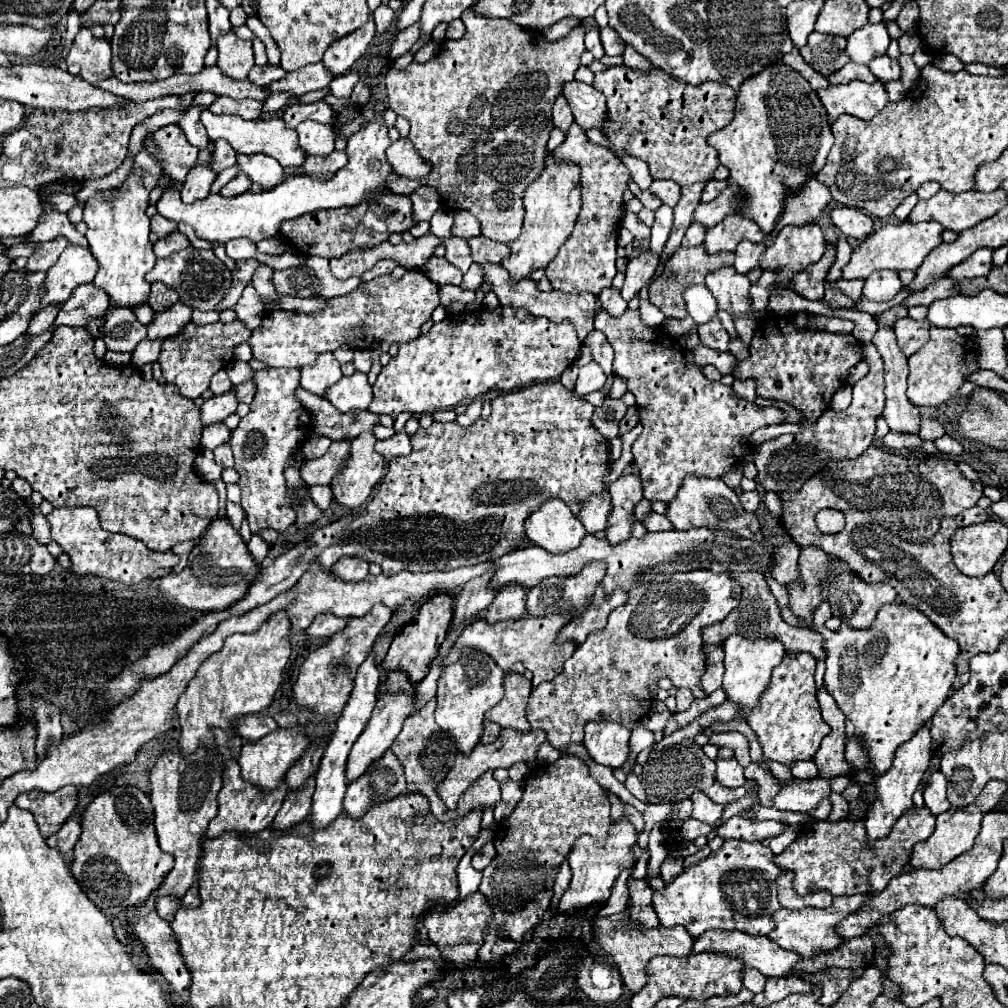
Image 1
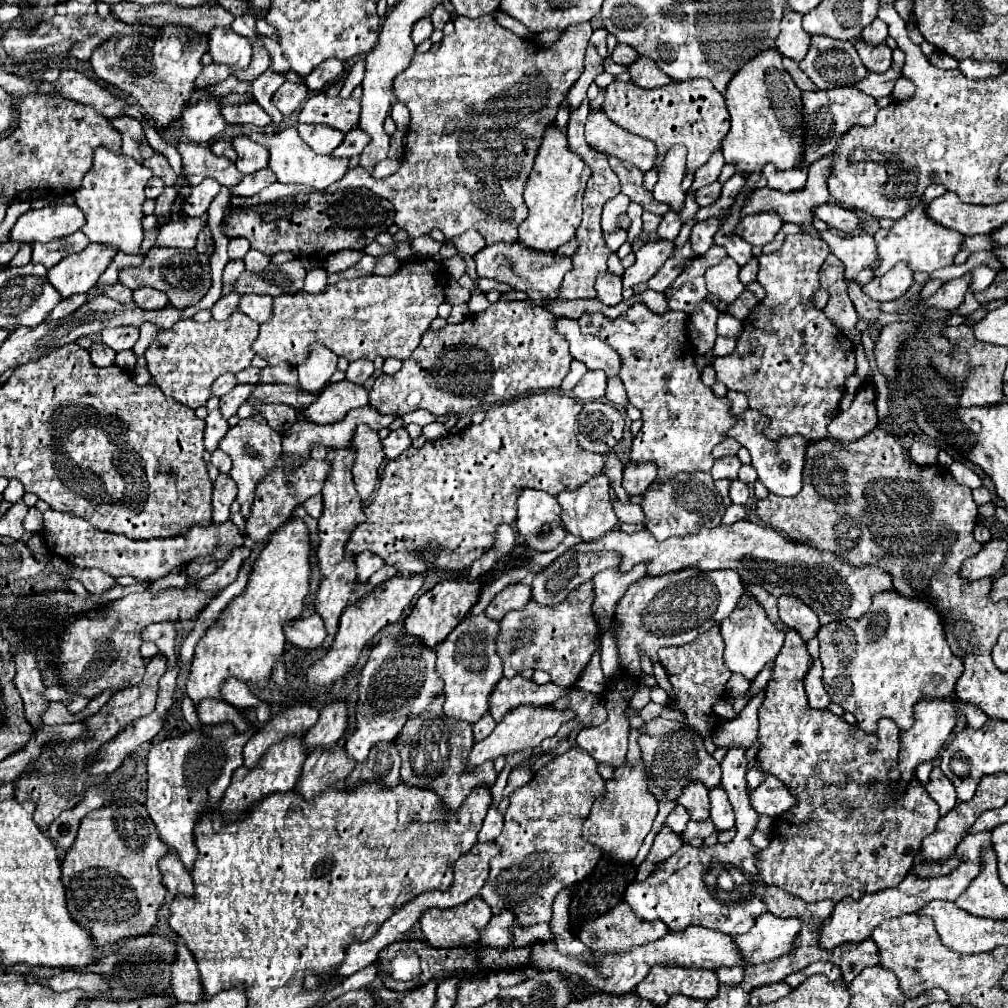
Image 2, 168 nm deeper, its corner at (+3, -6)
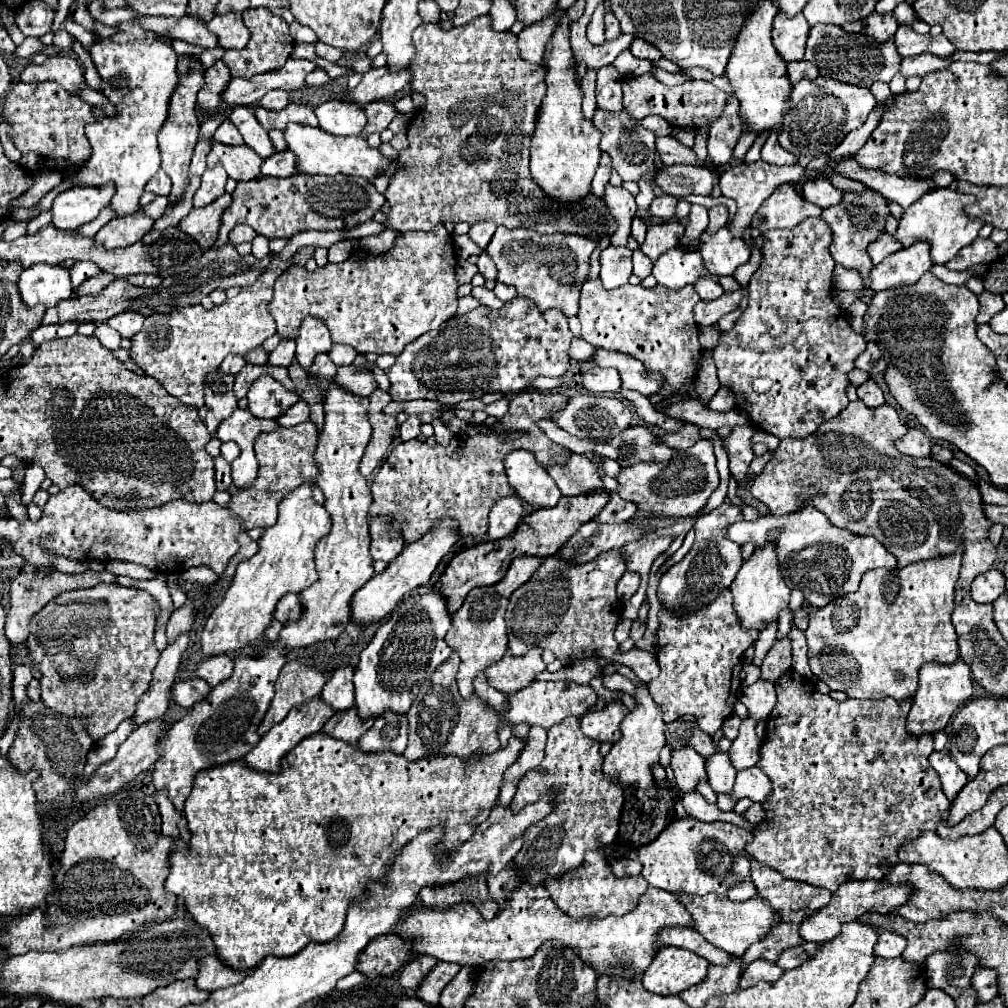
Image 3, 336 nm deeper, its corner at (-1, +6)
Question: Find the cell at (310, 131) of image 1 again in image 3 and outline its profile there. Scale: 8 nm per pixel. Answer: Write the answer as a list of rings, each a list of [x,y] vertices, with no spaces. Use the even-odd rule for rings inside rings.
[[[341,98],[329,100],[315,108],[315,114],[319,118],[319,128],[333,136],[355,136],[361,134],[361,130],[367,124],[365,110],[359,106],[353,106]]]

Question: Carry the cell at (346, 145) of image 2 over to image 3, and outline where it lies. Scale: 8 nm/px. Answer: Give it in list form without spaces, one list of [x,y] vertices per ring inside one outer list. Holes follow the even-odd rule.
[[[383,100],[369,104],[365,108],[365,112],[367,112],[367,118],[369,118],[365,130],[361,132],[361,136],[365,136],[365,138],[373,132],[383,132],[385,128],[389,128],[393,118],[397,116],[397,108],[391,102],[383,102]]]

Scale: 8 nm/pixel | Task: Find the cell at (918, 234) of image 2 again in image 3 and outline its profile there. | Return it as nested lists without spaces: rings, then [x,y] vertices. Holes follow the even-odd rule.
[[[941,188],[941,190],[931,190],[921,196],[913,206],[909,206],[899,222],[897,232],[893,234],[895,240],[899,240],[905,248],[909,248],[915,242],[929,242],[931,244],[931,258],[935,264],[947,264],[951,258],[957,256],[957,252],[963,246],[969,246],[979,230],[983,228],[985,222],[979,218],[969,218],[965,214],[965,206],[973,204],[975,198],[971,194],[961,194],[955,188]]]

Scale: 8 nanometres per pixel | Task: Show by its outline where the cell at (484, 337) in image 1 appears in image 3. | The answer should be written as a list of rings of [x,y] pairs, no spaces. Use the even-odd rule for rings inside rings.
[[[513,298],[501,310],[479,306],[469,314],[453,316],[451,320],[443,322],[437,330],[431,330],[421,338],[417,338],[415,342],[411,342],[397,356],[397,362],[385,370],[391,380],[389,394],[397,402],[425,398],[443,404],[457,404],[463,400],[483,398],[489,392],[503,392],[511,396],[523,390],[525,386],[529,386],[529,382],[539,376],[549,376],[549,378],[563,376],[571,366],[571,358],[567,354],[571,338],[573,334],[569,330],[567,316],[561,314],[561,310],[551,308],[541,312],[525,298]]]

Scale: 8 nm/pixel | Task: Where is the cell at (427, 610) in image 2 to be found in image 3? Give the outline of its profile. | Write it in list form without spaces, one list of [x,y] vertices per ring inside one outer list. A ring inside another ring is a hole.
[[[603,490],[603,494],[581,494],[577,498],[561,498],[557,506],[541,508],[541,510],[535,510],[533,514],[525,516],[521,520],[519,528],[513,534],[509,534],[507,538],[501,538],[495,542],[483,542],[483,544],[471,546],[471,548],[455,554],[453,560],[449,562],[445,574],[441,576],[441,580],[435,586],[447,598],[449,612],[453,614],[457,608],[461,608],[469,590],[473,590],[477,586],[497,584],[505,576],[513,558],[517,558],[517,556],[545,558],[545,556],[557,554],[559,548],[579,530],[579,526],[593,520],[607,502],[609,502],[607,490]]]

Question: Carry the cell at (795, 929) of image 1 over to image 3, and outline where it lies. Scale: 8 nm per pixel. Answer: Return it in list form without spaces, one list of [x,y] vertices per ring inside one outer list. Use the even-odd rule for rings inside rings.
[[[707,894],[701,898],[681,898],[681,904],[693,914],[695,930],[705,936],[707,942],[725,950],[731,956],[743,956],[745,950],[759,942],[775,924],[777,916],[771,910],[769,902],[755,896],[747,902],[731,902],[729,898],[717,898],[717,894]]]

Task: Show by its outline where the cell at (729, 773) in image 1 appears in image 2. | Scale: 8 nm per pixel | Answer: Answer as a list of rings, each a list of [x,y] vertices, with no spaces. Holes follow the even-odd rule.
[[[729,748],[721,762],[721,772],[721,788],[725,790],[737,816],[735,838],[727,844],[715,844],[711,848],[683,846],[663,862],[661,872],[653,872],[645,882],[635,882],[625,890],[625,900],[639,918],[649,922],[663,920],[671,932],[685,932],[689,926],[703,926],[729,936],[739,936],[753,928],[759,914],[767,912],[763,900],[767,884],[761,882],[757,868],[749,864],[749,836],[757,830],[759,814],[753,806],[749,806],[745,750]]]

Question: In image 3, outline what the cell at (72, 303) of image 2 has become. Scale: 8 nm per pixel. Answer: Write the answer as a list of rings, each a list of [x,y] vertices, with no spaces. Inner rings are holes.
[[[101,272],[101,274],[89,278],[87,282],[83,282],[83,284],[77,288],[77,292],[79,292],[79,294],[97,294],[97,292],[101,292],[105,286],[109,286],[109,282],[113,282],[115,278],[117,278],[115,274]]]

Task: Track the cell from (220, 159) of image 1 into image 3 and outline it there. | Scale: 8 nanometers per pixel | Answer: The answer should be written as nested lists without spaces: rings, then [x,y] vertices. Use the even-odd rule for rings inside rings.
[[[225,118],[223,124],[217,128],[217,132],[213,134],[215,142],[221,142],[221,144],[227,144],[227,146],[239,146],[243,144],[243,138],[239,134],[239,130]]]

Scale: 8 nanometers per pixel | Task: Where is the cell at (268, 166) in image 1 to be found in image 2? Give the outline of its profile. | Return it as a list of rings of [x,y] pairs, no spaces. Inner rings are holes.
[[[237,136],[233,146],[237,152],[235,166],[241,174],[253,174],[253,172],[269,166],[269,152],[265,152],[265,148],[261,144],[251,142],[247,136]]]

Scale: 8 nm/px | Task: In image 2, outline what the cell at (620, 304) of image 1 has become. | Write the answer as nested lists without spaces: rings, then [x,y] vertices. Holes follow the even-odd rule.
[[[605,272],[597,278],[595,290],[597,290],[597,298],[607,306],[615,306],[623,300],[621,298],[621,278],[613,276],[611,272]]]

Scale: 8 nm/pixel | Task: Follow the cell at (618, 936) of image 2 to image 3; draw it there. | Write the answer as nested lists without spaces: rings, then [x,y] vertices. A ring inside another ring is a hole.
[[[591,850],[585,854],[585,862],[577,874],[565,874],[565,878],[549,878],[545,888],[551,892],[553,902],[573,918],[605,918],[605,916],[623,916],[637,906],[637,900],[645,894],[647,882],[643,878],[617,878],[609,870],[609,864],[603,852]]]

